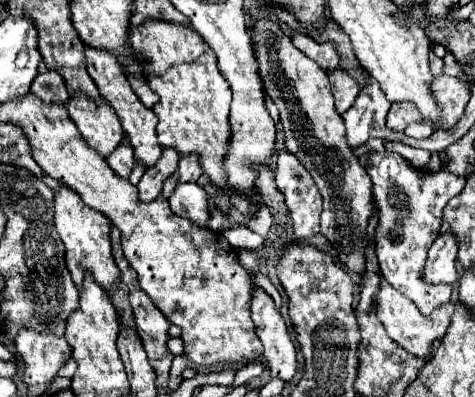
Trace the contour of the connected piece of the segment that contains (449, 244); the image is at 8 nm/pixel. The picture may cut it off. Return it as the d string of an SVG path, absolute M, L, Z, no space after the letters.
M446 230L436 238L436 242L428 252L428 262L424 266L424 280L434 284L438 282L454 284L458 280L456 254L458 254L458 240L452 230Z

